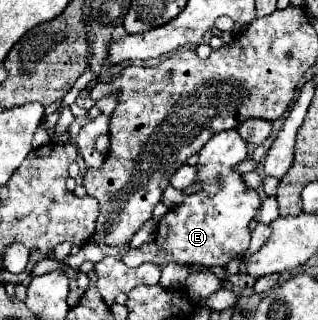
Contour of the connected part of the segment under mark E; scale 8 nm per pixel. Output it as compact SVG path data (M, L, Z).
M225 130L211 136L211 140L201 148L197 162L197 182L201 184L201 190L187 196L181 206L163 216L153 244L127 250L121 256L121 262L133 268L145 262L153 262L161 268L171 262L227 266L235 256L247 252L251 240L249 222L261 206L257 192L245 186L241 172L235 172L235 166L243 162L247 154L247 142L237 134L237 130Z

